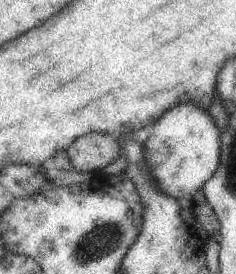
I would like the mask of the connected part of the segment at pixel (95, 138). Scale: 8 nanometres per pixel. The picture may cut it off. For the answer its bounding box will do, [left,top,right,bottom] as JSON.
[67,133,121,174]

